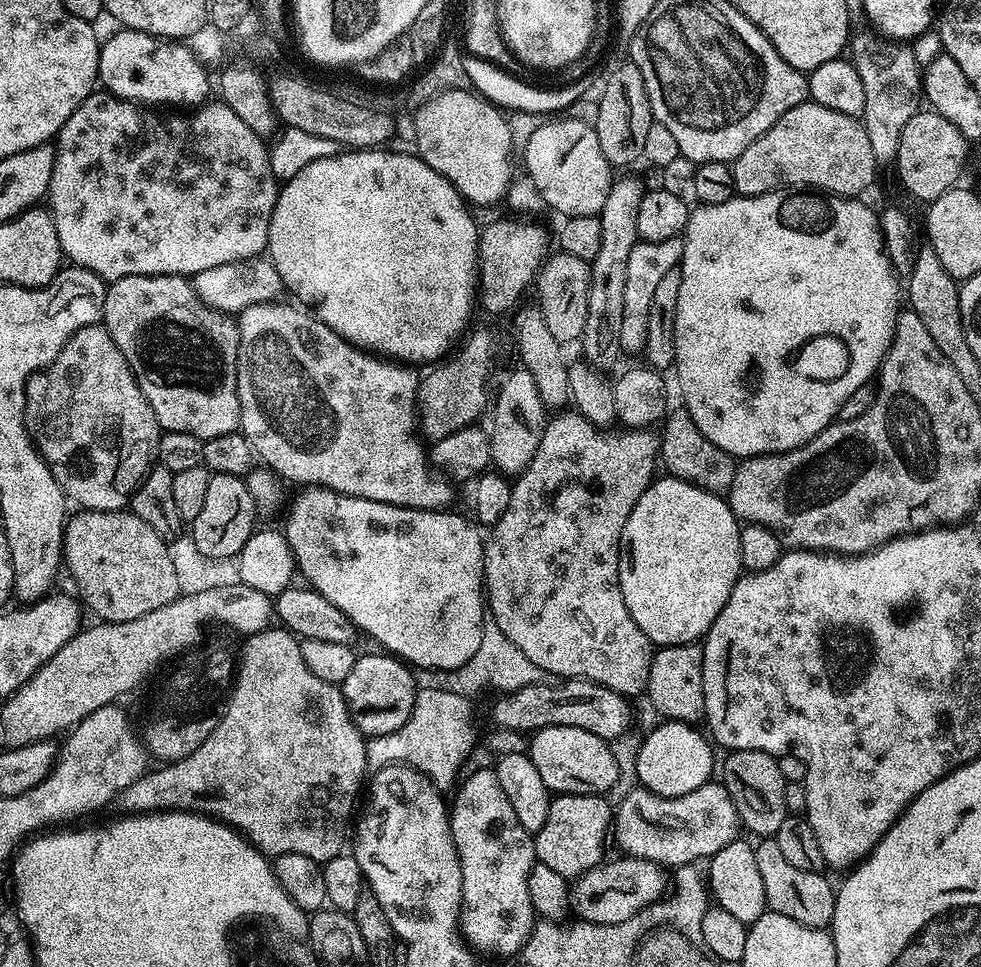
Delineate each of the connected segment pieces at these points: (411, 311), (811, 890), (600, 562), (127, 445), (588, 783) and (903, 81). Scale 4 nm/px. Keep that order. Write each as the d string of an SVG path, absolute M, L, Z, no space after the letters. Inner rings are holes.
M384 148L340 150L334 156L318 158L318 162L302 166L302 170L294 174L294 178L283 181L270 218L266 256L272 261L274 270L278 270L281 285L287 291L289 288L297 296L295 299L305 309L311 310L316 319L330 326L330 330L338 333L343 340L349 340L355 348L363 348L369 354L399 362L404 366L428 363L431 365L433 362L443 361L457 347L458 341L465 335L464 327L472 316L472 303L474 305L477 303L480 232L478 224L476 228L471 214L468 213L469 205L460 195L460 191L445 176L438 174L438 170L434 170L425 160L421 160L419 155L411 151L410 153L388 151Z
M774 838L761 839L755 845L755 850L758 874L762 874L762 890L766 890L768 908L778 914L786 914L786 918L794 918L794 922L802 922L802 926L827 929L834 918L836 905L836 888L827 880L827 875L798 870L798 866L786 862Z
M564 410L553 416L556 417L554 417L553 420L551 417L551 419L549 419L544 425L544 433L538 442L538 450L534 450L534 458L530 462L530 466L523 472L523 474L515 477L514 483L512 484L512 493L510 494L510 506L506 506L506 514L502 514L502 518L498 518L498 522L491 525L489 532L492 533L490 533L489 536L487 533L486 543L484 545L484 587L486 589L486 608L490 613L490 619L492 619L498 626L498 630L502 630L502 634L506 634L506 638L510 638L510 642L514 642L514 646L518 646L518 650L522 650L522 654L526 654L526 658L530 658L530 662L534 662L534 666L546 670L549 677L593 680L596 684L601 684L610 690L614 690L619 693L620 696L633 698L632 696L638 695L639 692L641 695L641 693L647 689L654 645L650 638L646 638L646 634L642 634L642 630L638 630L638 622L634 622L634 618L630 618L630 610L626 610L626 602L622 598L622 586L620 585L620 539L622 538L622 530L626 526L626 518L630 518L630 510L634 510L638 498L642 498L642 494L652 485L652 481L657 475L660 441L657 433L652 430L626 430L622 432L622 436L608 436L612 434L605 434L603 431L598 430L588 419L581 416L580 413L575 410Z
M103 323L91 324L82 330L78 330L70 337L66 342L66 346L58 354L58 358L54 358L52 364L30 377L28 387L24 393L24 419L28 425L28 434L32 437L32 443L36 445L36 450L40 453L42 459L48 463L54 478L58 482L58 486L64 491L65 497L69 501L77 500L80 503L79 507L84 510L119 512L127 509L133 492L139 486L140 481L144 479L144 475L146 475L149 468L153 467L156 460L156 451L158 450L158 442L160 441L162 429L156 421L156 415L150 406L150 402L146 402L146 394L142 394L134 374L126 372L126 365L128 363L122 362L123 357L122 350L118 350L114 338L110 338L110 334Z
M546 726L531 733L526 753L534 762L542 782L546 782L549 793L582 794L598 796L611 793L614 782L618 782L618 762L614 762L611 743L590 730L578 726Z
M864 32L857 37L855 35L850 44L850 50L854 52L852 61L858 70L858 74L861 75L862 86L865 87L866 101L862 123L869 135L870 146L873 147L877 165L884 166L884 164L891 165L895 161L898 143L901 141L902 128L920 110L923 81L921 65L909 45L882 36L877 37L868 32Z

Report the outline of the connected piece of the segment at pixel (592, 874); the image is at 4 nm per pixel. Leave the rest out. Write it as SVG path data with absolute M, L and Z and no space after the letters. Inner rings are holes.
M627 854L619 858L621 860L609 859L599 866L593 866L575 881L572 888L572 905L575 915L580 915L577 917L581 921L590 924L626 922L626 918L634 918L634 914L638 914L646 906L657 904L665 895L670 876L664 873L667 871L661 865L653 860Z

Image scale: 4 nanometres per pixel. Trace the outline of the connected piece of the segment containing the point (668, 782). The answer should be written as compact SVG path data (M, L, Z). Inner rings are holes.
M663 721L661 725L654 729L648 736L641 741L638 758L636 759L637 781L650 791L662 797L681 797L696 790L698 786L709 783L711 772L714 768L713 745L697 731L693 725L680 721Z

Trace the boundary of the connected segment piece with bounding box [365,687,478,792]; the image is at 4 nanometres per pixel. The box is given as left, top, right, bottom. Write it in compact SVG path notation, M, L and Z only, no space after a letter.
M419 687L414 708L406 722L390 734L373 736L365 741L367 773L375 774L378 769L388 764L410 764L430 777L440 791L453 791L463 765L478 744L471 704L473 703L469 697L454 694L453 691Z

